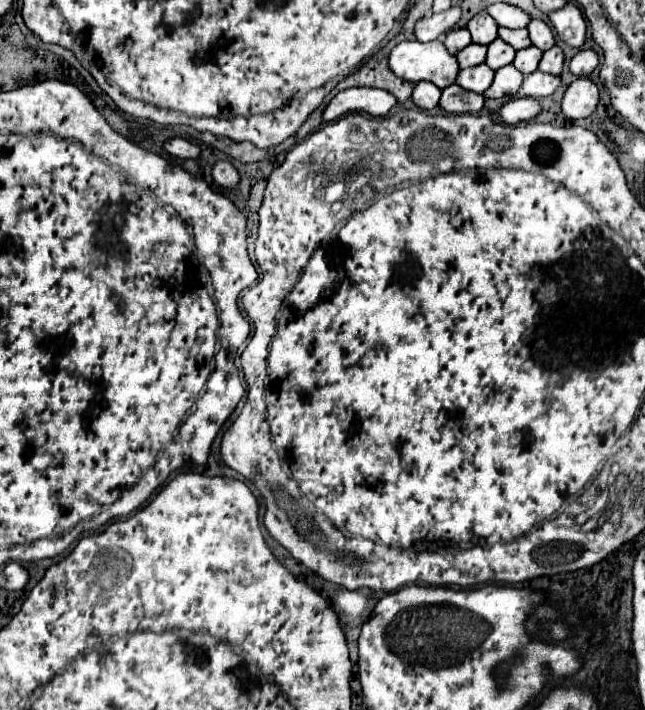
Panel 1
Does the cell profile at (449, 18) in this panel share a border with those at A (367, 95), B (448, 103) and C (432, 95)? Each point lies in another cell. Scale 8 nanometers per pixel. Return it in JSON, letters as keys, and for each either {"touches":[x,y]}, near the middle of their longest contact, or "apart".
{"A":"apart","B":"apart","C":"apart"}

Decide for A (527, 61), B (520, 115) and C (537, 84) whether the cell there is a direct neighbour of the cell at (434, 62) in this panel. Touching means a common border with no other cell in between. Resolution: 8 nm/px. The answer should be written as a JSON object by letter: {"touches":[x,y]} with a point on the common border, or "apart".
{"A":"apart","B":"apart","C":"apart"}

